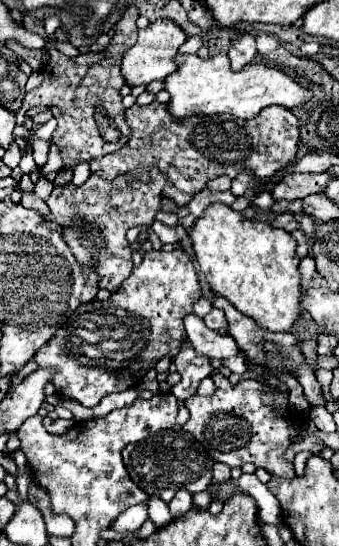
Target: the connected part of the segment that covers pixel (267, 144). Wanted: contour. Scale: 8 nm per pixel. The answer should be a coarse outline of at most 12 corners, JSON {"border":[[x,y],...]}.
{"border":[[133,105],[129,141],[89,161],[113,181],[159,165],[187,205],[209,179],[269,179],[299,143],[297,117],[265,107],[171,121]]}

